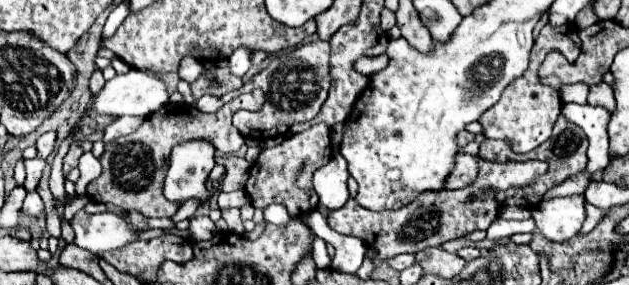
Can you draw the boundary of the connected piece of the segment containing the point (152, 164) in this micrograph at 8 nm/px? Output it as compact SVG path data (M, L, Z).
M253 89L251 93L235 97L217 113L203 113L187 103L169 103L161 107L157 113L149 115L135 133L105 145L105 153L101 155L103 173L87 185L87 197L95 203L113 205L119 209L135 209L145 217L173 217L179 205L173 205L163 195L163 179L169 167L171 149L189 139L209 139L221 153L235 153L245 145L245 137L233 127L233 113L239 109L257 111L263 103L265 93L261 93L261 89Z

